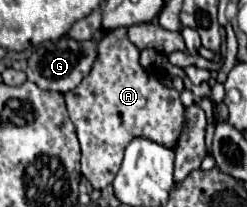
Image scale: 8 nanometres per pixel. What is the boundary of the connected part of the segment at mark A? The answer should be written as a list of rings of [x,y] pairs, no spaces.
[[[127,28],[105,32],[97,52],[89,76],[65,94],[65,102],[81,144],[81,172],[93,188],[101,190],[113,182],[123,160],[123,150],[135,136],[175,146],[185,122],[185,106],[177,90],[161,84],[161,74],[145,72],[139,66],[139,48],[129,42]]]

